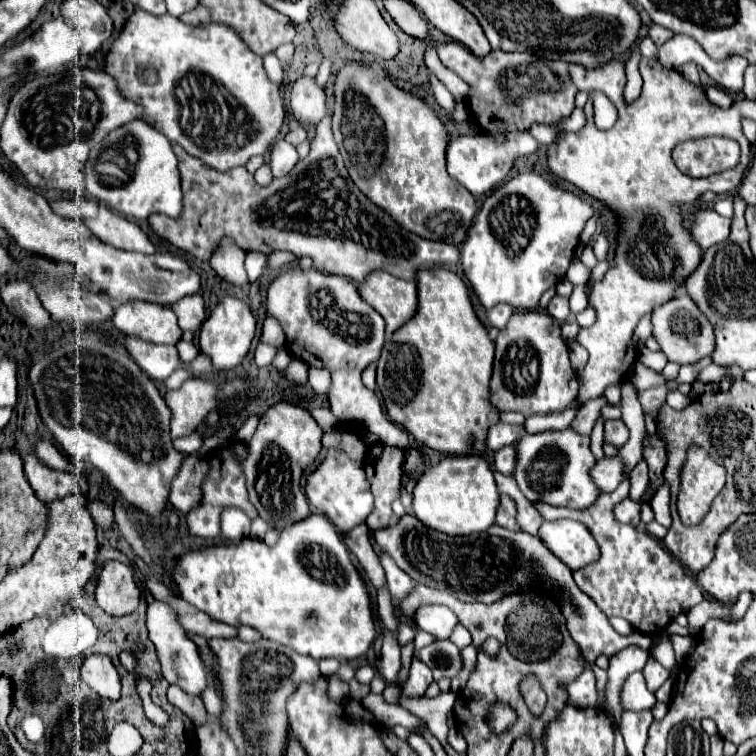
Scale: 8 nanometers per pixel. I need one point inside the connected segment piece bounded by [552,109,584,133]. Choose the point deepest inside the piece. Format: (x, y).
(575, 122)

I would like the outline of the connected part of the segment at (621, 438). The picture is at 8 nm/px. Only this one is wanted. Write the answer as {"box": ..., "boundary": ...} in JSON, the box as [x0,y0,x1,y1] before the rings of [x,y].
{"box":[604,419,628,449],"boundary":[[[620,419],[604,423],[604,443],[612,443],[618,449],[628,441],[628,427]]]}

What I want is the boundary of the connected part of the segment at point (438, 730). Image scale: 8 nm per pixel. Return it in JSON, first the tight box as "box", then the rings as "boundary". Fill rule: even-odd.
{"box":[400,691,454,747],"boundary":[[[450,691],[450,693],[440,693],[438,697],[434,697],[434,699],[430,699],[430,697],[420,697],[420,699],[416,699],[416,701],[412,701],[412,699],[406,699],[404,695],[402,695],[402,699],[400,699],[400,705],[404,707],[404,709],[408,709],[410,713],[414,713],[416,717],[420,717],[420,719],[424,719],[426,723],[428,723],[428,729],[432,731],[432,735],[436,735],[440,741],[442,741],[442,745],[446,747],[446,743],[444,743],[444,737],[446,737],[446,717],[448,717],[448,713],[452,711],[452,705],[454,705],[454,693]]]}

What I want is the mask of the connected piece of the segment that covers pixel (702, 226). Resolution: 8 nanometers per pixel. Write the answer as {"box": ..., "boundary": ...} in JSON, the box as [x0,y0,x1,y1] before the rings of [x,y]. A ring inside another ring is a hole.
{"box":[690,209,730,249],"boundary":[[[702,209],[696,213],[696,219],[690,231],[694,235],[694,241],[702,249],[708,249],[730,235],[730,219],[718,215],[714,209]]]}

